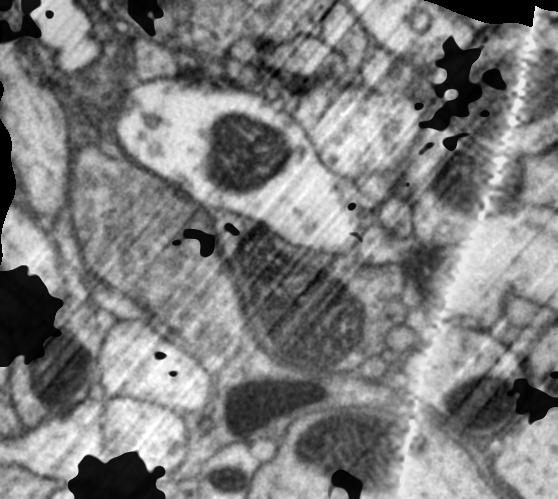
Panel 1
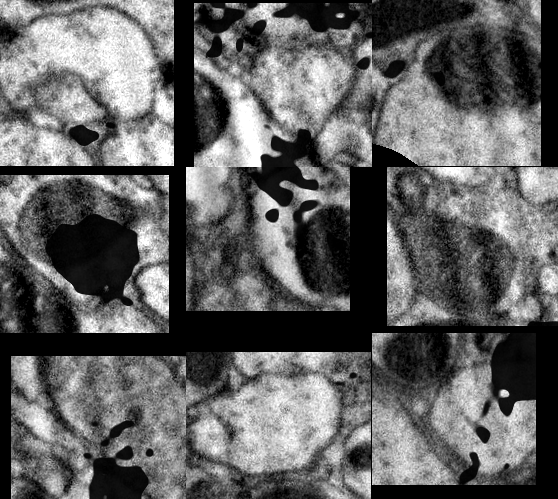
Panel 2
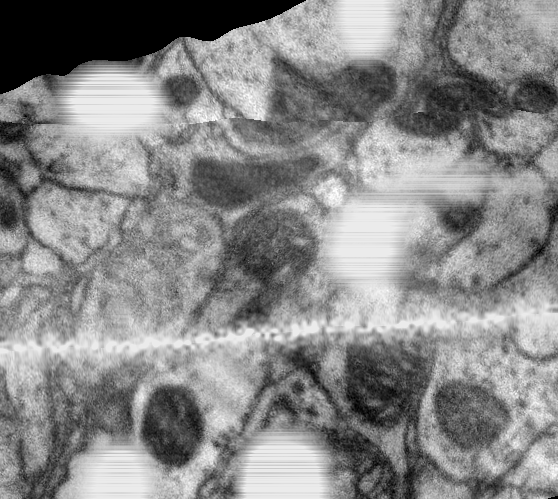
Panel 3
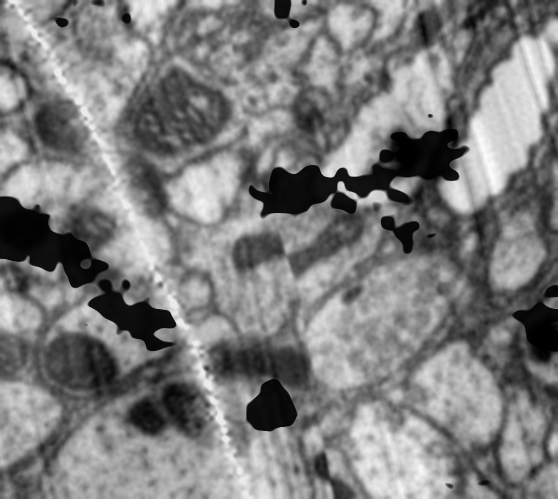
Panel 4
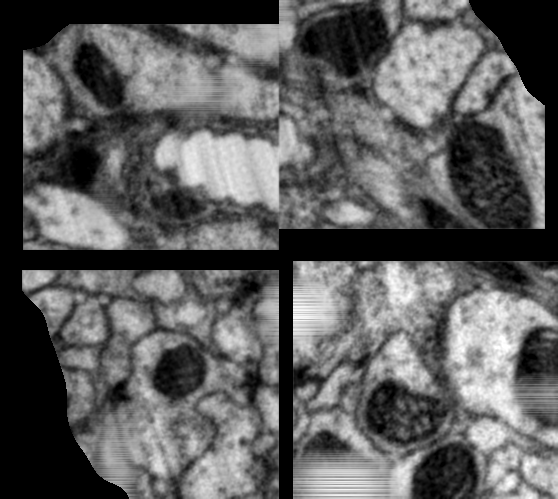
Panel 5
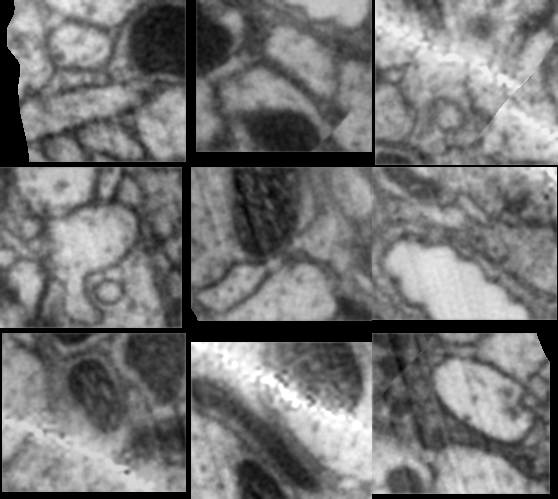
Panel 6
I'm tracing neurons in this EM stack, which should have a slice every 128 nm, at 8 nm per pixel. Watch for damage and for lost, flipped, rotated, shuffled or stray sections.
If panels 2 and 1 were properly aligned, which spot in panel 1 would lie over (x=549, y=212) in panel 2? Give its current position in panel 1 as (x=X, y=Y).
(x=396, y=270)

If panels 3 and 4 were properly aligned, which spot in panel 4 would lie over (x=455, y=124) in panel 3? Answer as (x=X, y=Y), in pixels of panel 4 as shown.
(x=67, y=341)

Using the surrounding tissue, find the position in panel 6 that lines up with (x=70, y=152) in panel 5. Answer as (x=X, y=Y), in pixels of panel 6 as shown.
(x=457, y=448)

